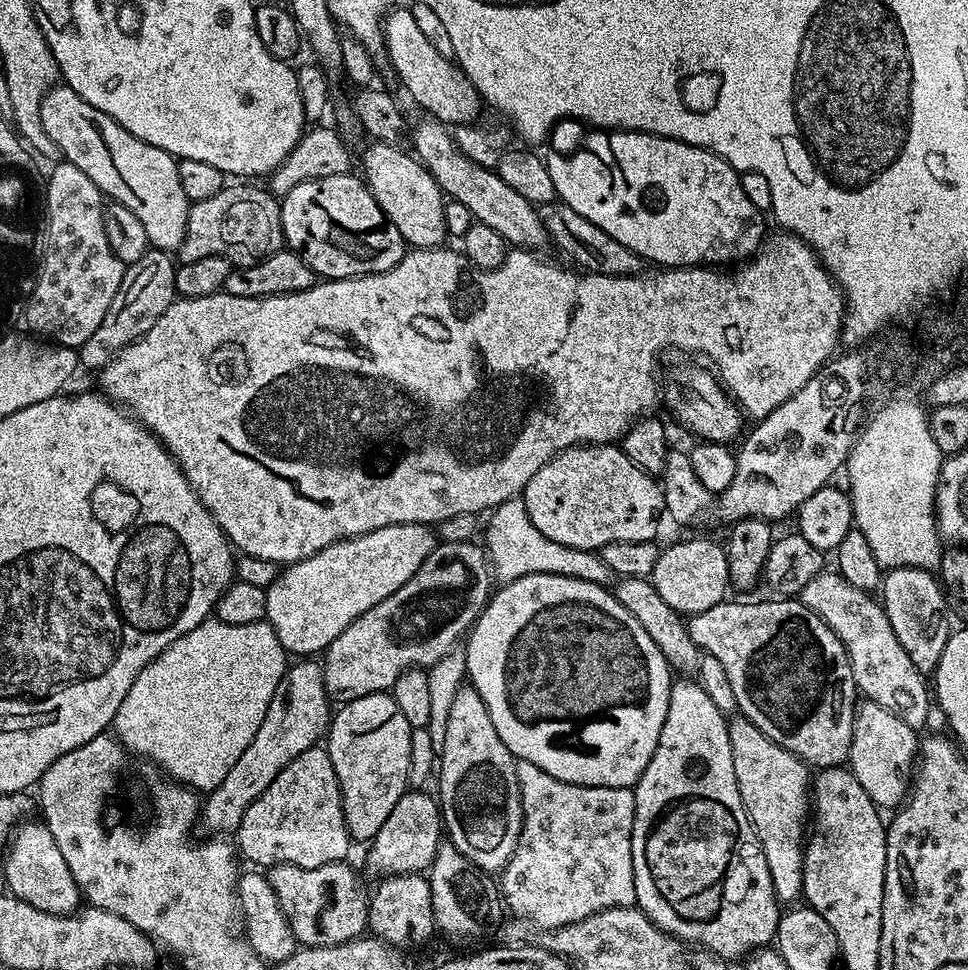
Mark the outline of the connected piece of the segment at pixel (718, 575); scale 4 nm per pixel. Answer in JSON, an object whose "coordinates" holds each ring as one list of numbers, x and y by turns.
{"coordinates":[[680,540,661,551,650,579,666,606,685,617,702,614,702,610,710,610,710,606,725,603,727,596,724,595,730,592,725,545,712,540]]}

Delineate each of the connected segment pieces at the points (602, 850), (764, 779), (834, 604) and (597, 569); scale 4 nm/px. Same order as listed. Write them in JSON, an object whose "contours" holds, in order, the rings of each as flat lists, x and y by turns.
{"contours":[[[519,761,516,766,518,774,518,786,520,787,520,801,524,807,524,821,518,838,518,846,510,858,510,862,498,880,498,887,502,893,503,903,507,911,532,924,537,924,537,929,551,930,561,928,567,924,582,922,602,910,611,908,631,908,636,902,636,891,634,890,634,858,632,857,632,831,634,830,634,814,636,813,636,793,632,788,595,788,585,784,571,784,562,782,546,770,534,766,534,762]],[[743,718,733,719,728,725,730,734,730,754,734,754,734,778,738,778,738,790,742,794,744,808,750,822,758,834,762,854,766,854,766,866,770,866,770,882,774,882,774,894,781,902,801,899,803,890,803,856,806,841,804,819,810,816,810,773,809,765,800,760,790,750,778,746,758,726]],[[835,570,819,572,810,582,806,582,799,600,838,638,843,642,848,655,848,668,852,671,851,683,860,687,860,692,871,703,882,706,893,712,906,726,917,730,928,720,928,704,930,708,930,688,924,685,925,673,919,672,910,662,910,654,902,650,902,642,898,642,898,634,894,634,894,626,890,626,890,618,884,613,883,603,874,596,864,592,858,586,850,586,846,578,842,578]],[[523,499,502,502,498,507,491,509,488,518,488,524,486,520,486,527,482,532,482,544,487,551,488,563,497,581,517,580,530,574,569,576,602,585,607,585,613,579,614,573,596,552,583,552,577,548,562,546,558,542,550,542,550,538,546,538,542,530,538,530,538,526,530,522,530,514,526,514]]]}

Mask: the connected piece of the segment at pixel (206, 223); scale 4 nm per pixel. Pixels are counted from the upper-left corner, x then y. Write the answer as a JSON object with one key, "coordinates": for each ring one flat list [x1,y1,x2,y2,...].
{"coordinates":[[229,183,214,198,189,207,186,234,178,249,180,264,198,262,198,258,207,256,225,256,235,267,254,266,254,262,262,262,262,258,285,247,277,197,265,187,255,188,252,184,255,183]]}

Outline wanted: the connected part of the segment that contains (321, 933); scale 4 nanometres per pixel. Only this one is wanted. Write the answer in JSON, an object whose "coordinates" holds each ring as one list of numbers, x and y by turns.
{"coordinates":[[348,862,313,868,274,864,267,869,266,875,297,945,305,948,332,947,365,935,370,892,364,889,363,882,356,877]]}

